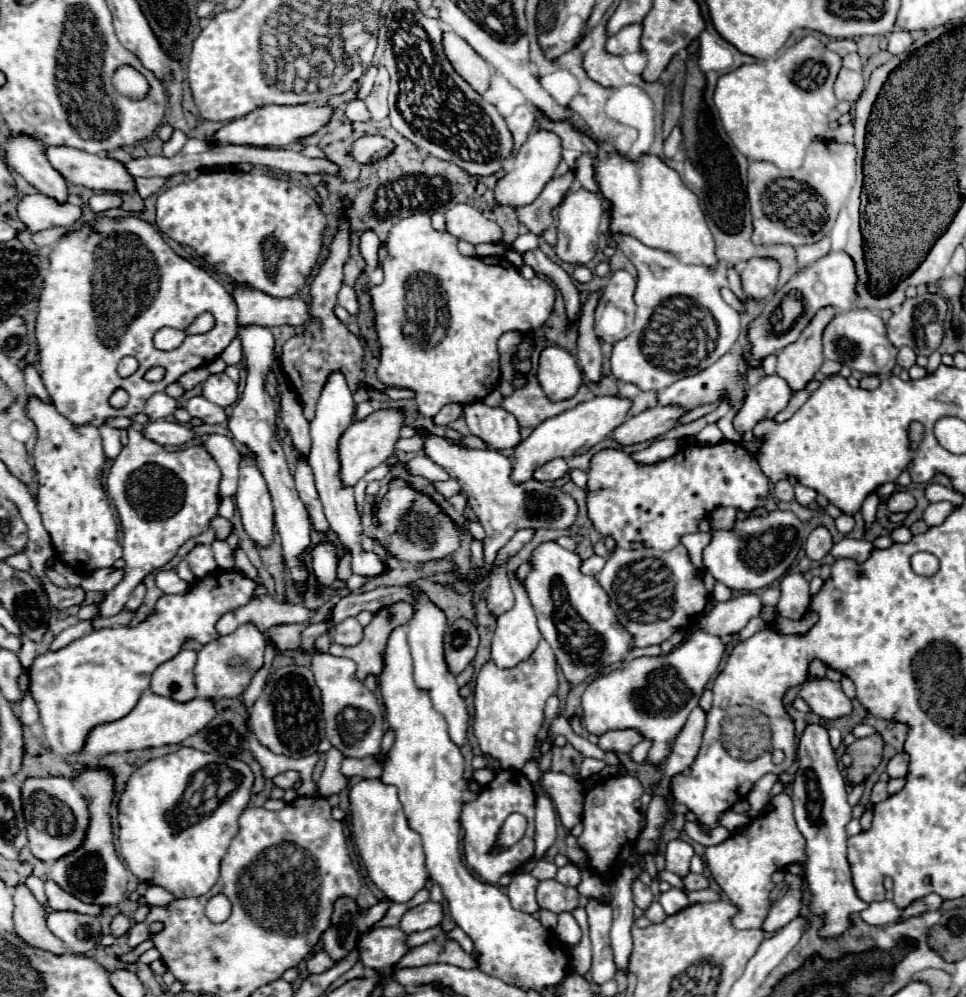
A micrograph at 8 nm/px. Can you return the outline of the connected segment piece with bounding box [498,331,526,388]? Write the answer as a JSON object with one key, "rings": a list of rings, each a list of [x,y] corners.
{"rings":[[[510,331],[503,334],[498,340],[498,351],[501,356],[501,377],[512,384],[514,388],[521,388],[526,384],[525,376],[519,374],[515,376],[515,371],[511,368],[511,358],[517,352],[523,336],[517,331]]]}

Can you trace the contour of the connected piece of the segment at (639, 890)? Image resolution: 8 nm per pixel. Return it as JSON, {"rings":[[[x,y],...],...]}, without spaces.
{"rings":[[[635,880],[633,884],[633,900],[635,900],[635,906],[639,906],[643,912],[651,906],[653,902],[653,894],[651,890],[641,882],[641,880]]]}

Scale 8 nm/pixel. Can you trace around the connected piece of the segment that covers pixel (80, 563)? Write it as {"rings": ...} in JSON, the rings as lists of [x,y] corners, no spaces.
{"rings":[[[33,394],[27,400],[25,412],[37,426],[37,444],[33,450],[39,482],[37,508],[59,558],[85,572],[113,566],[123,550],[121,544],[115,542],[117,520],[101,482],[107,456],[103,454],[97,426],[73,426],[53,404]]]}

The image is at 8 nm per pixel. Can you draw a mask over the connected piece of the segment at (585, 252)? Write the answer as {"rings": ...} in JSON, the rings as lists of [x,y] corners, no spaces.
{"rings":[[[579,188],[577,192],[569,192],[565,202],[559,206],[559,226],[557,226],[557,246],[555,252],[563,262],[571,264],[585,264],[595,256],[597,238],[599,238],[599,224],[603,216],[603,202],[599,194]]]}

